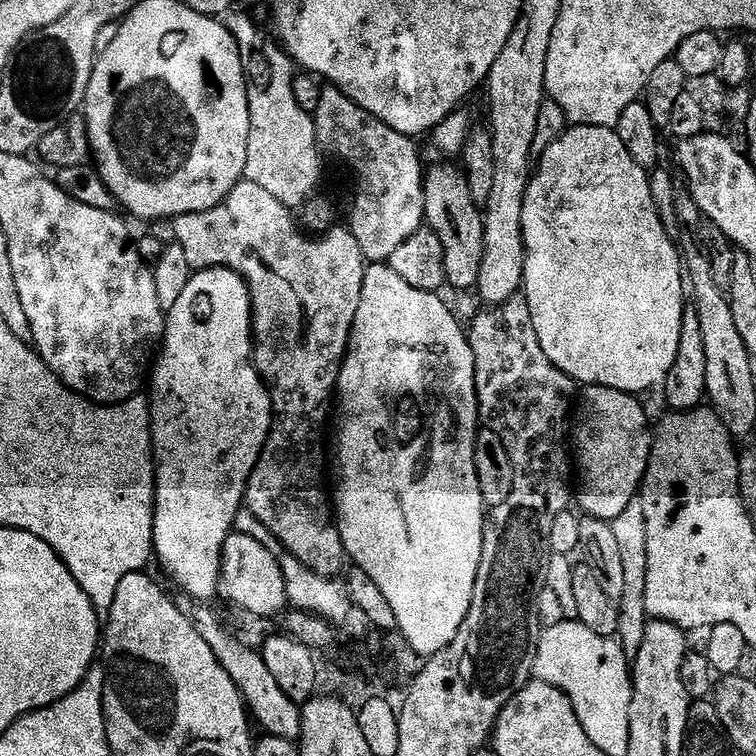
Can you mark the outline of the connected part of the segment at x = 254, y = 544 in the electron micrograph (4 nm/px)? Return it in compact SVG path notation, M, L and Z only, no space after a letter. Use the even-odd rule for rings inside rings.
M233 531L224 543L220 583L223 595L228 595L242 611L249 612L252 616L278 615L277 617L279 617L290 604L283 568L280 565L280 556L266 550L266 546L262 546L262 542L238 531Z

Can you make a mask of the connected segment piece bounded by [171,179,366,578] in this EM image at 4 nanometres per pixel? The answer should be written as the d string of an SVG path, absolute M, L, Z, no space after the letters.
M242 179L236 183L234 190L218 206L214 206L205 212L191 212L185 216L175 217L171 225L175 243L186 250L186 259L190 261L193 270L203 270L206 268L229 268L232 272L237 272L246 282L248 293L252 295L252 358L256 368L260 371L260 376L268 386L268 395L272 397L272 428L268 432L268 441L264 443L264 449L260 455L260 460L256 463L256 469L252 471L252 477L248 480L246 491L246 508L254 514L274 538L278 538L281 549L287 555L298 558L298 562L308 567L314 572L324 577L339 577L345 571L346 557L340 532L336 529L334 523L334 504L330 499L330 488L324 485L324 427L328 424L328 411L334 408L334 393L337 391L340 383L340 366L344 362L345 356L350 351L350 341L352 338L352 327L354 318L358 314L358 302L362 302L362 282L364 281L364 270L366 261L354 234L347 228L333 227L325 231L321 240L307 240L304 237L305 229L296 225L293 209L287 208L274 194L269 194L262 190L262 186L254 182Z

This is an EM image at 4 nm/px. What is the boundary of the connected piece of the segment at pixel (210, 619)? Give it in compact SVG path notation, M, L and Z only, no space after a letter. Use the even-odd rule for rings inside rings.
M183 590L177 591L174 599L178 610L182 610L184 617L194 626L194 630L198 630L198 634L202 634L202 638L206 638L206 646L210 646L210 650L214 650L214 658L218 658L222 670L226 670L226 674L230 674L234 686L238 686L238 690L243 696L244 703L255 723L257 720L265 728L263 731L267 735L293 742L299 741L301 705L291 701L282 692L282 688L278 686L273 675L270 674L269 667L264 664L261 653L256 648L255 650L247 648L242 641L235 640L224 629L223 622L216 617L216 612L212 609L213 605L211 603L194 598Z

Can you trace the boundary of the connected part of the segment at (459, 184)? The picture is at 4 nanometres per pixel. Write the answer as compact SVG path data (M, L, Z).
M440 162L424 173L424 218L446 250L446 278L451 287L475 289L484 258L484 214L470 194L467 175L455 163Z

